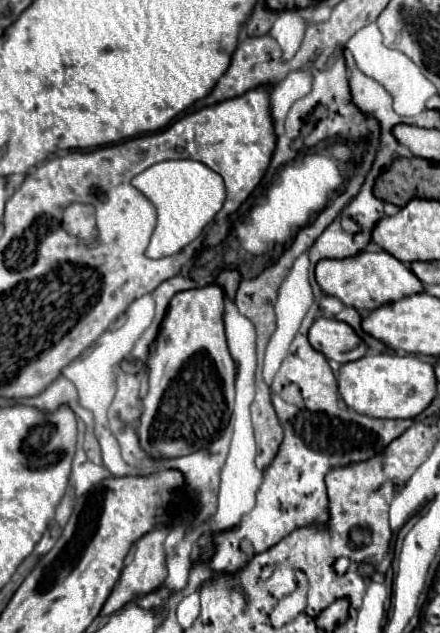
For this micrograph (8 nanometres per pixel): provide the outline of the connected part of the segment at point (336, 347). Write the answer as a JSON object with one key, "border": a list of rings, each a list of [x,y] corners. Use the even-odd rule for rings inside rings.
{"border":[[[319,316],[309,330],[309,342],[315,350],[323,352],[329,360],[347,364],[365,356],[367,344],[359,334],[341,320]]]}

